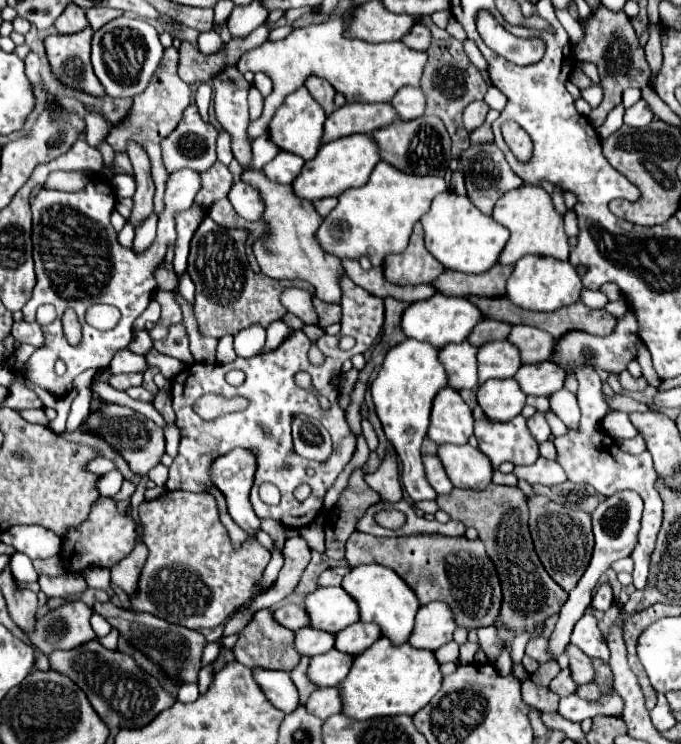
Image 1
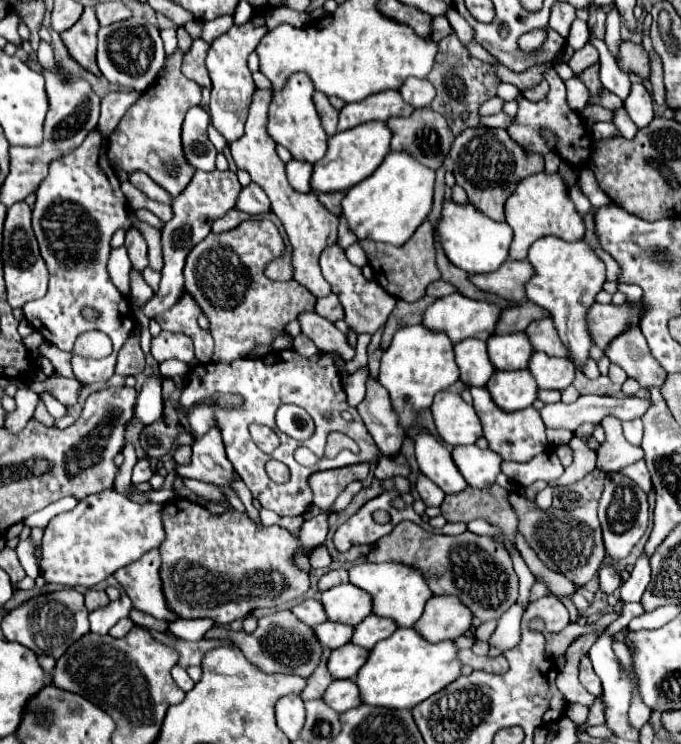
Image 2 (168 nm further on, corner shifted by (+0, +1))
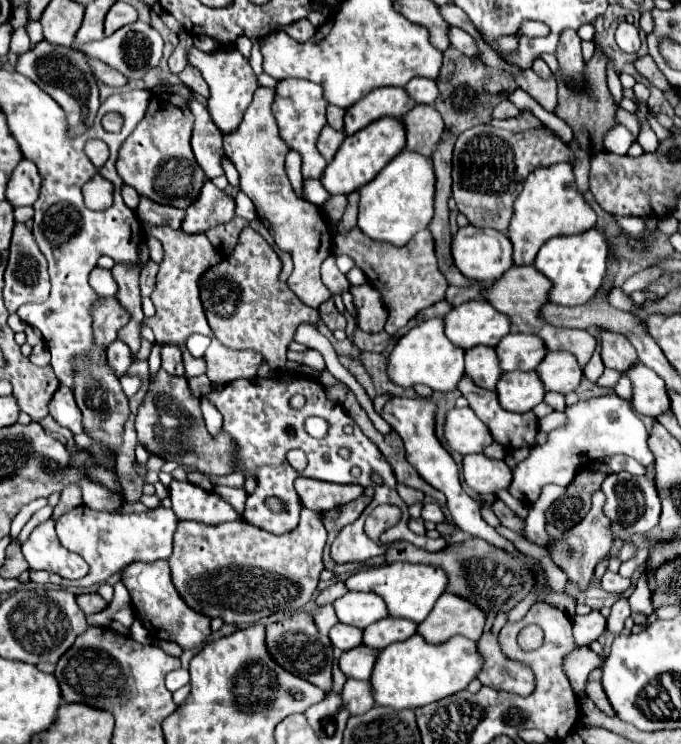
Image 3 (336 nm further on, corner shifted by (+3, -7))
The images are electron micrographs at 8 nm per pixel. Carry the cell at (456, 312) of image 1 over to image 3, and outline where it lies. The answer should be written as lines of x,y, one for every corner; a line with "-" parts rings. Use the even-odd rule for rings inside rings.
470,300
460,304
458,308
452,308
444,316
444,326
446,326
446,336
452,344
460,348
472,348
472,346
496,346
508,332
510,332
510,318
502,312
498,312
490,302
486,300

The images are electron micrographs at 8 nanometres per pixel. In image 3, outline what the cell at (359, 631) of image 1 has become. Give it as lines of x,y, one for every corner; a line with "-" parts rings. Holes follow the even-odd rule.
388,616
388,618
382,618
374,624
370,624
364,630
362,644
370,646
370,648
376,648
376,650
382,650
392,642
400,642
400,640
410,638
414,632
416,632
414,622
404,620
404,618
390,618

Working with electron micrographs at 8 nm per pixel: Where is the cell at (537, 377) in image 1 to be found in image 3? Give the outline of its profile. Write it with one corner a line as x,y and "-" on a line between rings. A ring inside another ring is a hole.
548,352
546,358
536,368
546,392
568,394
580,384
582,370
574,356
568,352

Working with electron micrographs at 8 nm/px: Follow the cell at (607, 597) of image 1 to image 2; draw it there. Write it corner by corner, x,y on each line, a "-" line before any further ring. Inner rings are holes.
603,566
599,570
599,584
605,594
611,594
621,586
621,576
617,574
617,570
613,566

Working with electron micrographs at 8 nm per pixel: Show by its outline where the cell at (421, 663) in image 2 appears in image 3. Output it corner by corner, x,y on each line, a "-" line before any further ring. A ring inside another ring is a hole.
414,634
408,640
390,644
378,654
378,662
370,676
374,702
378,706
390,706
394,710
414,710
464,690
470,680
476,678
480,668
482,658
476,650
474,640
466,636
454,636
444,644
432,646
426,644
420,634

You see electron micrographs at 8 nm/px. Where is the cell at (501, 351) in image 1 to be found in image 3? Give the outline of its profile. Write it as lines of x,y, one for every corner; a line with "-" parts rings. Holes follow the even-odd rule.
512,332
500,340
496,346
496,354
500,360
500,368
504,372
514,370
534,370
542,358
546,356
544,342
534,334
518,334

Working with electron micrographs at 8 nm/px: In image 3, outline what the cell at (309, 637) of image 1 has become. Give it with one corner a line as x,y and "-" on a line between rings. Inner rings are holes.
348,624
332,626
328,636
330,636
332,646
340,648
340,650
352,650
352,648
362,644
362,630
354,628
354,626
348,626

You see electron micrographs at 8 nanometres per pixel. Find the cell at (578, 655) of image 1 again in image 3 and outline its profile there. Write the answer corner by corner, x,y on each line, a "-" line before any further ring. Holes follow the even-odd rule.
596,668
596,670
590,672
588,682
586,682
586,696
588,696
588,698
590,698
602,712
606,712
608,716
614,716
614,710
612,710
612,706
610,706
606,694
604,694
604,690
602,690
600,674
602,674
600,668

